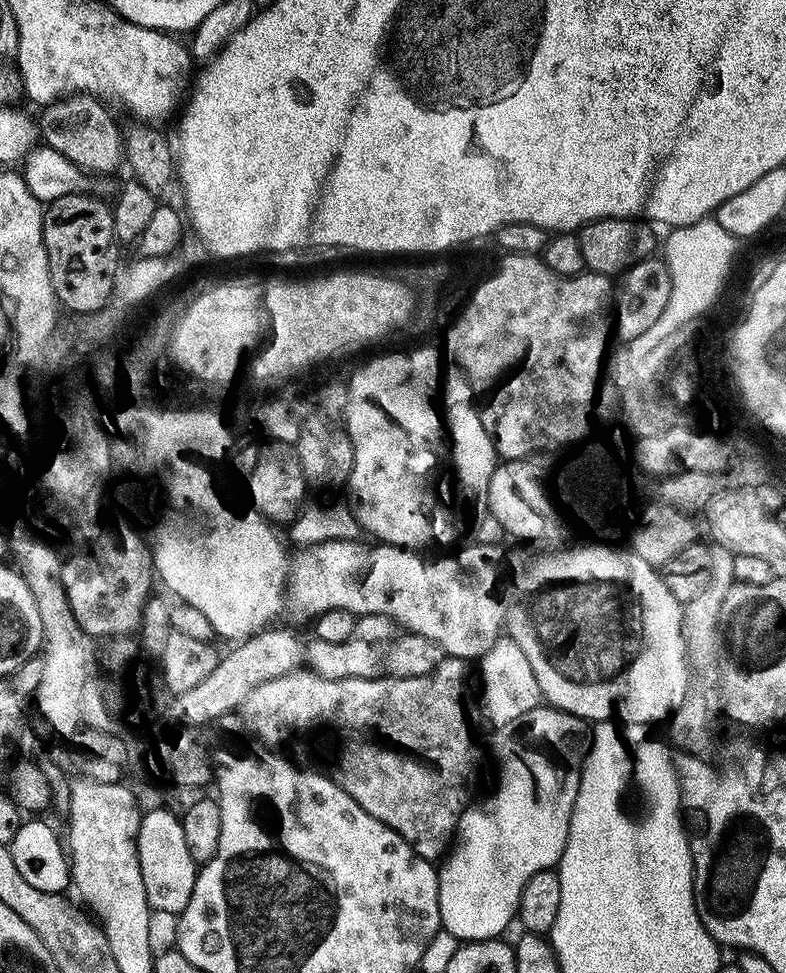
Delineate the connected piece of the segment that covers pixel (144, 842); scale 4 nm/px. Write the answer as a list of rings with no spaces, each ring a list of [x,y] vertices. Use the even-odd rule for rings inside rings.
[[[164,806],[143,813],[139,826],[137,852],[141,865],[142,881],[151,911],[177,915],[189,904],[190,894],[196,885],[198,866],[187,849],[181,817]]]

